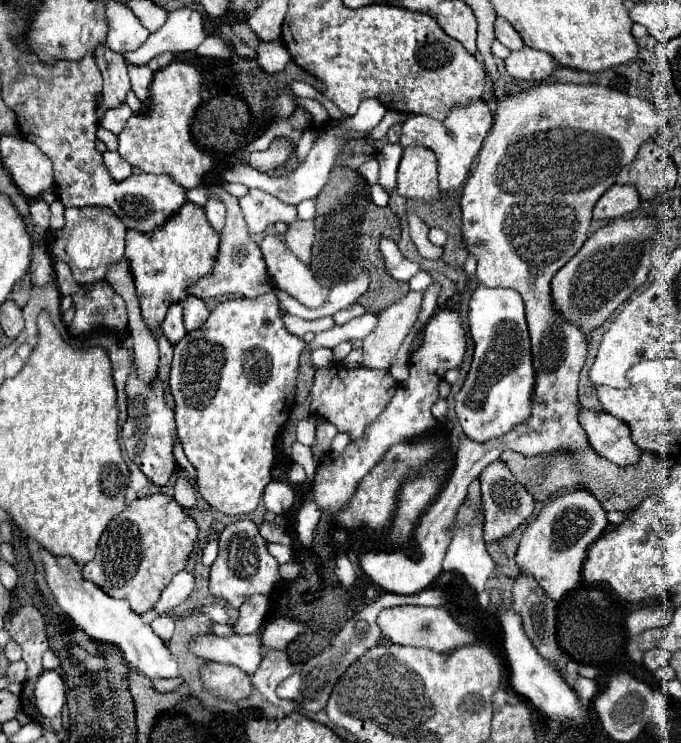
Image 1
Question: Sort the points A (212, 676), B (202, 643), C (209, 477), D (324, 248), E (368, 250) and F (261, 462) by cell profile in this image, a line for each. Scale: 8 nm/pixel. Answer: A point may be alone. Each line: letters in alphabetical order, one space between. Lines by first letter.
A
B
C F
D E

